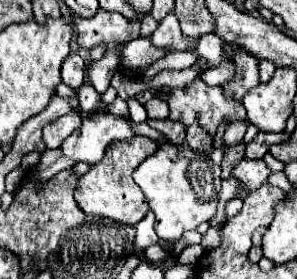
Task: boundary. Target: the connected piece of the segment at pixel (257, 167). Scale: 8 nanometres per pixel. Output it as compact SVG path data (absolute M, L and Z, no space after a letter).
M242 159L242 161L234 167L232 175L234 175L240 183L244 183L246 189L254 191L254 189L258 189L260 185L264 185L264 183L268 181L270 169L268 169L268 165L264 163L264 159L256 159L256 161L252 161L252 159Z

